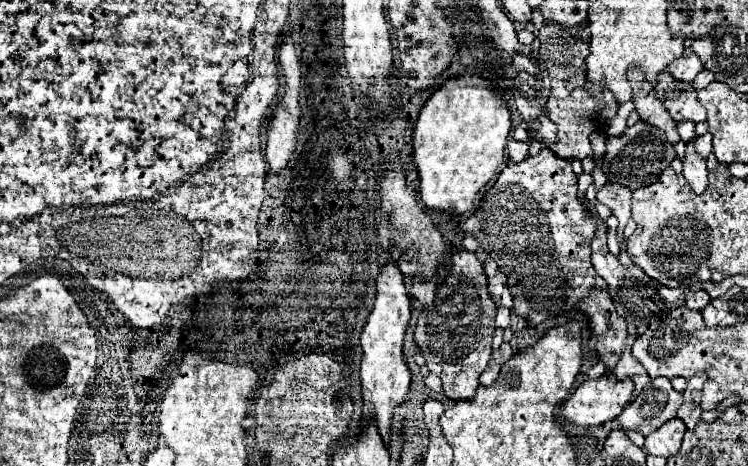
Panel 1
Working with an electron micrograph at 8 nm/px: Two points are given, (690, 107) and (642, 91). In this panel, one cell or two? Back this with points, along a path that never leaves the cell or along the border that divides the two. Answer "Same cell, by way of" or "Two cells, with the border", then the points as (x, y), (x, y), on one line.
Two cells, with the border (654, 86), (654, 92), (657, 96), (657, 99), (661, 101), (661, 103), (665, 106), (665, 109), (669, 112), (669, 115), (676, 121), (676, 123)

